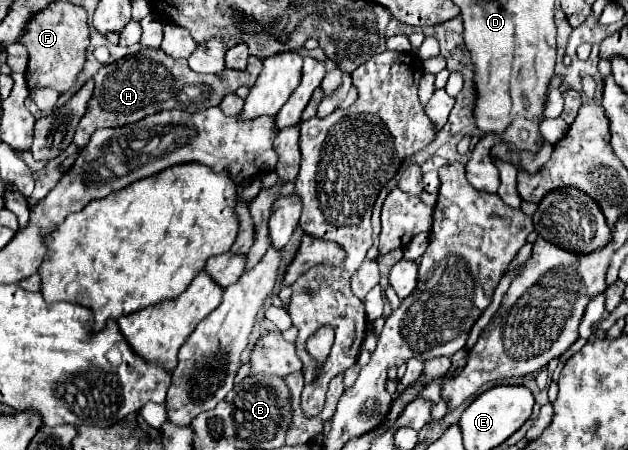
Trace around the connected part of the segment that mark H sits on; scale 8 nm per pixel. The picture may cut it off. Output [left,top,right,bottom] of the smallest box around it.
[73,49,261,149]

